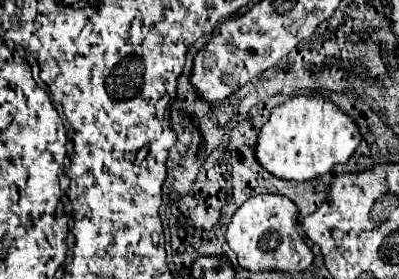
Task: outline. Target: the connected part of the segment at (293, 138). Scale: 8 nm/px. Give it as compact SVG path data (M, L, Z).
M321 94L295 96L271 110L269 120L259 130L255 156L273 176L305 182L327 174L335 164L347 162L361 144L355 118L345 114L331 98Z

